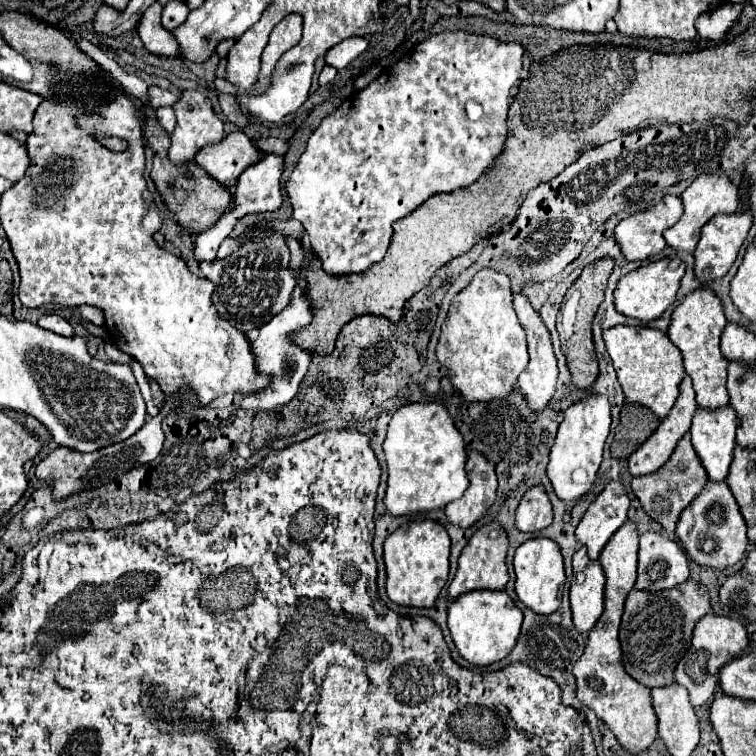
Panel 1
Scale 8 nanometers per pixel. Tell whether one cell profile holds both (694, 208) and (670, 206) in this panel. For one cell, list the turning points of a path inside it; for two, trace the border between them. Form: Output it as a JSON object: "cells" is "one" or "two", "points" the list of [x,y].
{"cells":"two","points":[[667,246],[664,232],[669,227],[675,225],[684,213],[684,205],[680,197]]}

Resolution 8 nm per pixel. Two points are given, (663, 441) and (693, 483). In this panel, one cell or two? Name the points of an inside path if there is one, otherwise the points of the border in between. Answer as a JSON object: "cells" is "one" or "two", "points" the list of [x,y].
{"cells":"two","points":[[632,477],[656,473],[668,461],[668,458],[671,457],[671,453],[675,450],[678,442],[689,432]]}

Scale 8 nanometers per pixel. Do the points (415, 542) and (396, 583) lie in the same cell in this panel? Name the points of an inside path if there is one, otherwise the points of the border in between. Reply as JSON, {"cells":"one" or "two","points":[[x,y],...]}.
{"cells":"one","points":[[407,580]]}

